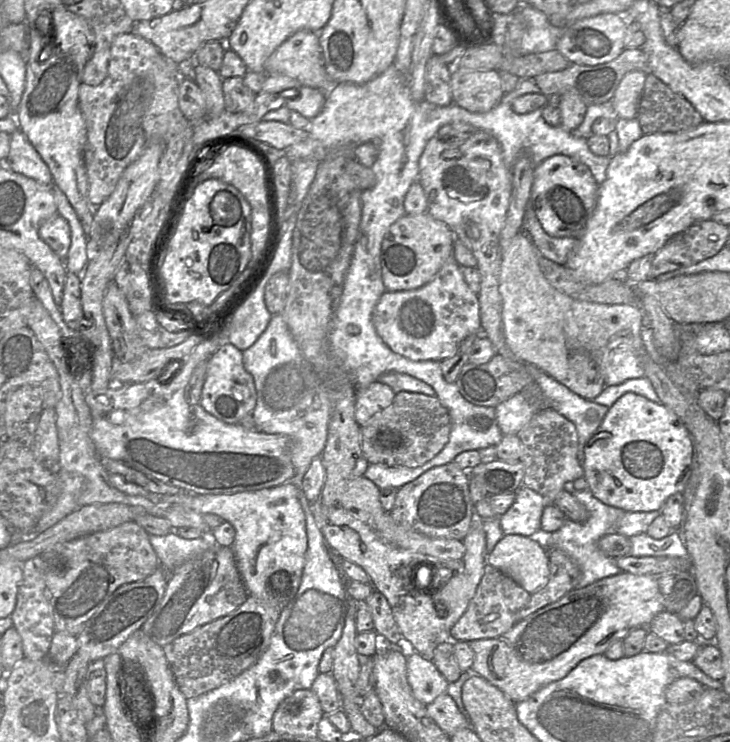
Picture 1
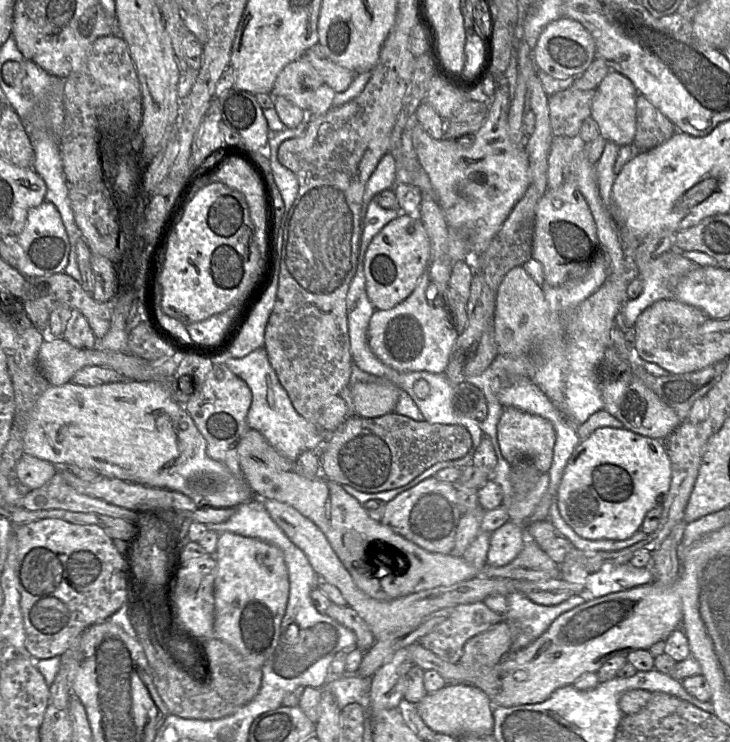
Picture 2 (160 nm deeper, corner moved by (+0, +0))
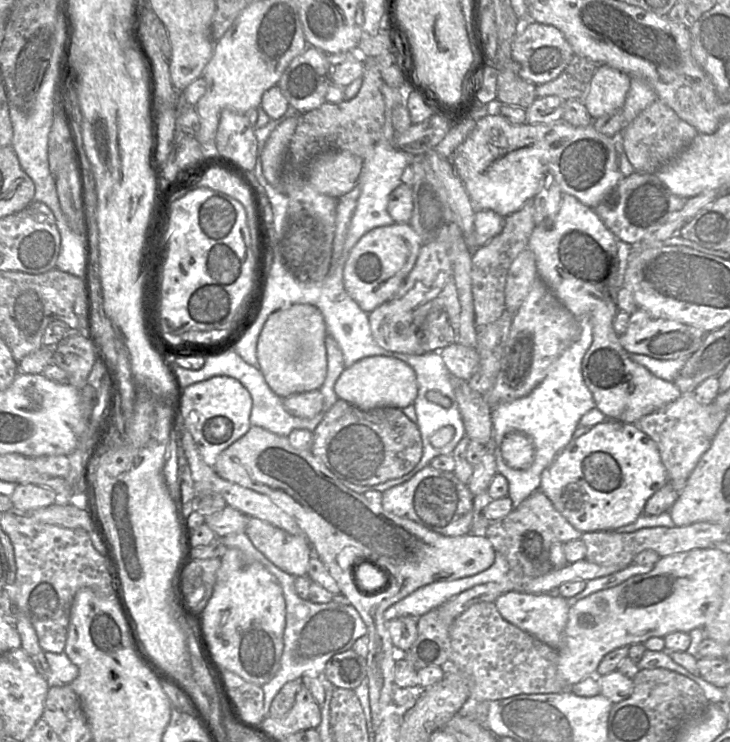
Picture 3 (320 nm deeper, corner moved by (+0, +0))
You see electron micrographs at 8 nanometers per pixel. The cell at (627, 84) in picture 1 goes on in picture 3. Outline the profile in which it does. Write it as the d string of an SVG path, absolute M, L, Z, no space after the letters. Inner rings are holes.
M608 65L597 66L583 99L590 117L595 120L622 110L630 88L631 77Z

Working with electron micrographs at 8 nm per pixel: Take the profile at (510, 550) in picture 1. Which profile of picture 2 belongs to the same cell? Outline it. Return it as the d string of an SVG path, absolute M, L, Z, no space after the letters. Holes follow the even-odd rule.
M520 592L506 595L507 611L504 619L514 626L514 641L510 651L527 647L540 637L561 614L586 601L575 595L556 605L541 605Z

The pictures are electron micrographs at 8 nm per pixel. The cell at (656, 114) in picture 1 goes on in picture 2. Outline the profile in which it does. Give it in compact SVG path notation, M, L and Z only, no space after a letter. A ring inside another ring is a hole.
M638 93L634 146L640 151L650 151L671 139L676 132L675 125Z

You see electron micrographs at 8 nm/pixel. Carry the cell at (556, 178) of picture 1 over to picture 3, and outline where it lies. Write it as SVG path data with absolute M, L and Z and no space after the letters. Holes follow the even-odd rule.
M563 194L553 227L536 226L530 236L528 249L534 255L538 276L553 294L575 317L587 316L591 322L593 342L582 360L582 373L596 408L608 419L634 424L643 416L679 398L681 392L673 382L654 376L644 366L633 361L620 344L619 335L613 328L613 319L618 312L617 296L624 286L624 275L619 275L618 272L617 241L618 238L603 224L593 209L581 204L575 197Z

